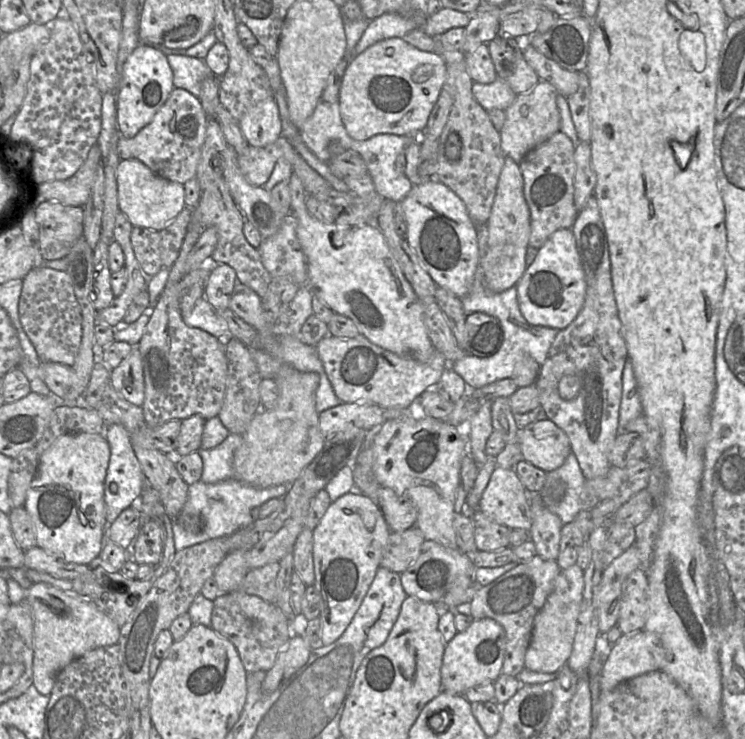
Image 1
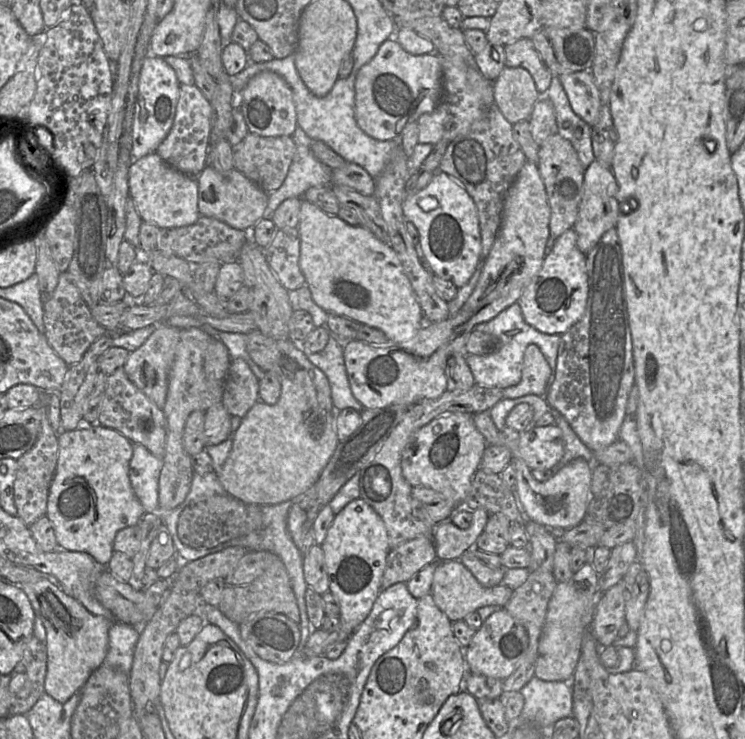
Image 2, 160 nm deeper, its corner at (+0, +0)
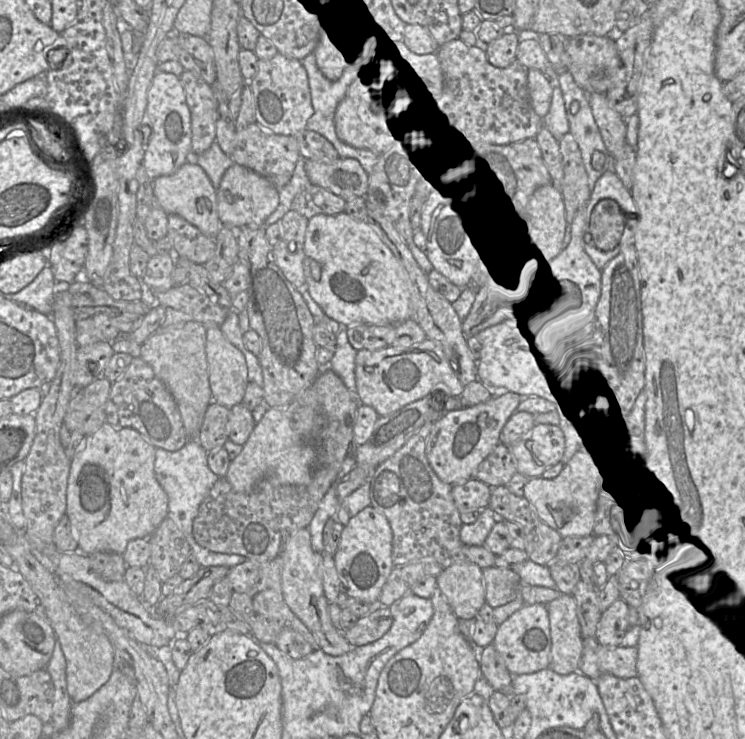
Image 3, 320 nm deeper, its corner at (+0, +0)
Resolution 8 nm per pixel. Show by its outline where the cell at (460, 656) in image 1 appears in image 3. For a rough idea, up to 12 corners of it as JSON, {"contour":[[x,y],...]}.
{"contour":[[546,605],[498,625],[492,645],[513,676],[549,668]]}

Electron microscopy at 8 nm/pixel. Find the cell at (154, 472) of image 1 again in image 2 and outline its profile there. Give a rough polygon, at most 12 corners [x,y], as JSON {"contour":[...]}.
{"contour":[[123,367],[106,377],[97,423],[164,455],[163,411]]}

